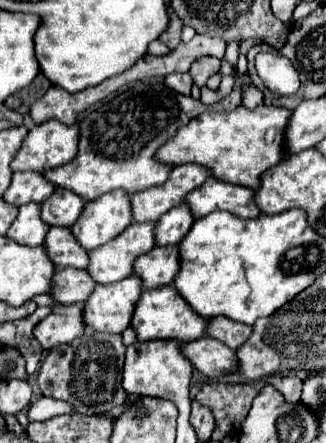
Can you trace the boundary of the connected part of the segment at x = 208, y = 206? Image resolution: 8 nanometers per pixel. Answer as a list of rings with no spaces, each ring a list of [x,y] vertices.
[[[207,179],[201,187],[187,195],[193,215],[199,219],[211,211],[229,211],[243,219],[255,219],[261,215],[255,203],[255,191],[243,185],[225,183],[219,179]]]

